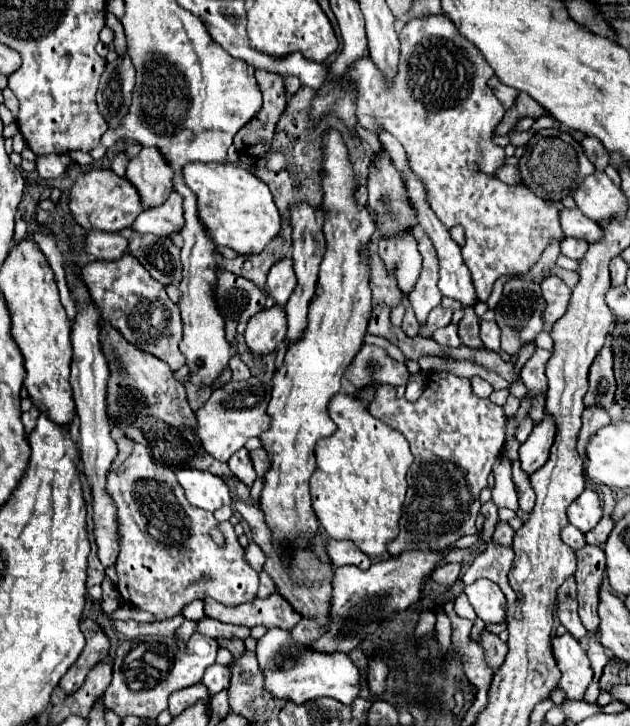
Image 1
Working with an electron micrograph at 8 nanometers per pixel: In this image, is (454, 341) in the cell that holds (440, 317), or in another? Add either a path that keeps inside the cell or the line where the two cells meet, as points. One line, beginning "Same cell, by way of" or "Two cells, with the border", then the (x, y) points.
Two cells, with the border (431, 338), (431, 336), (434, 334), (434, 331), (437, 331), (439, 328), (446, 327), (446, 325), (449, 325), (451, 323)

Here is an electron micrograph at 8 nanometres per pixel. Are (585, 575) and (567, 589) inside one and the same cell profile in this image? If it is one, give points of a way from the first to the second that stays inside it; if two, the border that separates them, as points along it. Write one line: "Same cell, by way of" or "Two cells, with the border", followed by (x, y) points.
Two cells, with the border (573, 578), (575, 579), (577, 587), (577, 612), (580, 616), (580, 619), (582, 620), (583, 626), (587, 629), (587, 631)

